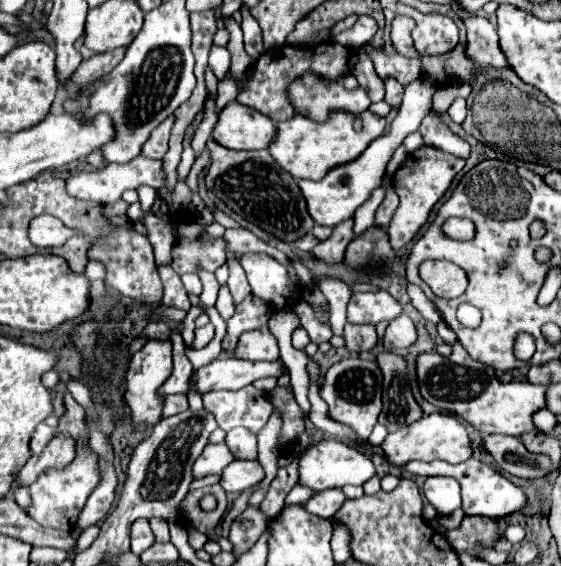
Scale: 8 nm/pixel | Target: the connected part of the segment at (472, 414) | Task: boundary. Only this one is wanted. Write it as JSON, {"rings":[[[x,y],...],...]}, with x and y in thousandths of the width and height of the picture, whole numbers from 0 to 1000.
{"rings":[[[811,604],[804,629],[786,629],[779,622],[754,622],[743,629],[740,640],[743,678],[750,700],[779,717],[783,724],[804,728],[822,742],[843,749],[854,763],[886,763],[886,767],[911,767],[929,770],[932,763],[954,763],[950,753],[950,728],[971,721],[968,714],[968,682],[947,678],[939,671],[918,675],[889,675],[879,650],[854,643],[832,629],[832,618]]]}

